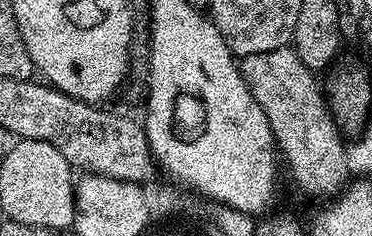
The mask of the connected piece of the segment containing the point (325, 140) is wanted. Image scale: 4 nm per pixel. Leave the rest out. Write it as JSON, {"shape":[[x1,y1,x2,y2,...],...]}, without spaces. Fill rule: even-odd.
{"shape":[[281,46,272,52,256,52,241,59,240,69,256,104,260,104,260,108,264,108,264,116,268,116,268,124,274,133,274,141,280,151,281,161,285,169,286,166,290,169,295,184,314,198,326,198,322,200,330,200,341,194,352,178,352,171,346,159,347,143,342,142,343,135,330,115,327,95,323,87,321,90,317,80,314,79,317,78,315,71,308,69,290,46]]}

